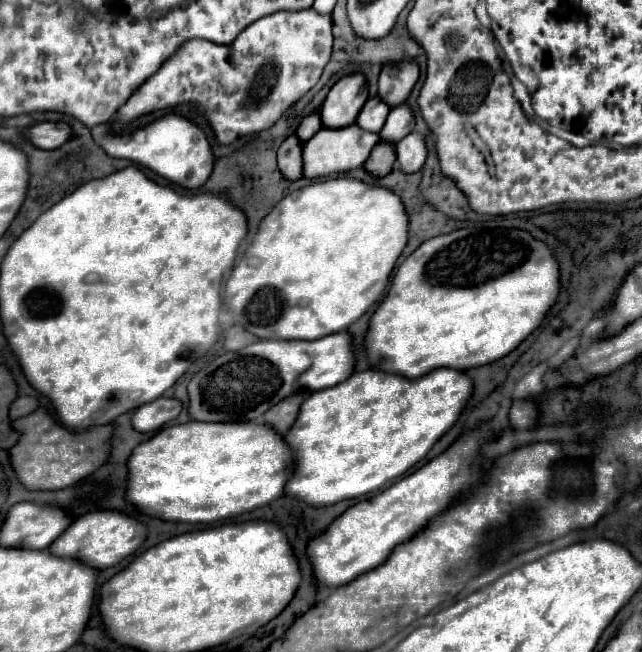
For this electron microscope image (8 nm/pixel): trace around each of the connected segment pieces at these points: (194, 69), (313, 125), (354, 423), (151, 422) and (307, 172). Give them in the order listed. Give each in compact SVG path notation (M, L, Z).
M309 8L259 18L227 46L209 40L187 40L161 64L159 72L129 96L109 126L113 132L121 132L123 124L143 114L189 104L207 120L221 146L269 130L317 84L331 56L331 26L331 16L321 16Z
M313 112L311 116L303 118L301 126L297 128L297 138L299 138L301 142L307 142L309 136L313 136L313 132L317 132L317 128L321 128L321 120L319 120L319 114Z
M441 368L417 380L385 374L381 370L365 370L349 376L345 382L337 384L337 388L311 392L305 396L297 420L283 434L285 444L295 454L295 472L293 478L285 484L285 496L321 508L377 492L385 486L385 482L403 476L409 468L427 456L433 444L459 418L467 398L471 396L471 388L471 378L465 372Z
M157 398L135 410L135 414L131 416L131 426L137 432L153 432L165 426L165 422L177 418L179 412L181 402L177 402L175 398Z
M351 124L341 130L329 130L321 128L305 146L303 146L303 176L305 178L325 178L329 174L337 172L349 172L365 164L369 158L373 146L379 142L377 134L365 132L357 128L357 124Z

